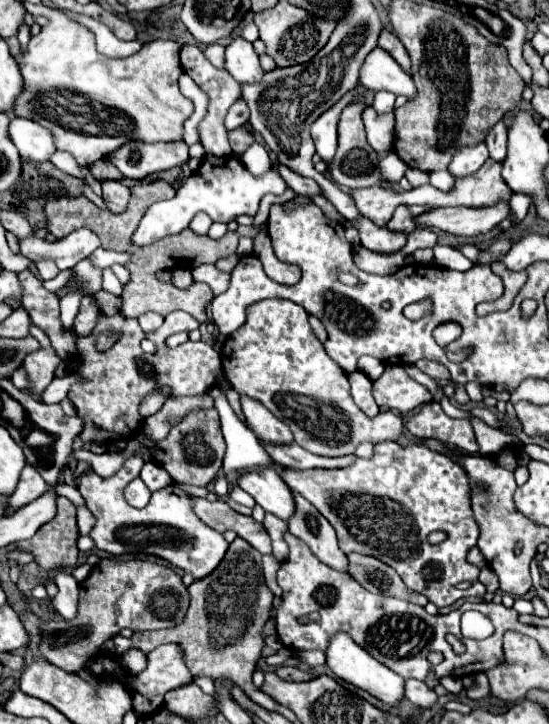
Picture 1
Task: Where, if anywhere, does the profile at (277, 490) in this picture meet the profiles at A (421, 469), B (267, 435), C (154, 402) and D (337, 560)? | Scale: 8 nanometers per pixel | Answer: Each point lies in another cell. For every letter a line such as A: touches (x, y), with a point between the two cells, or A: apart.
A: touches (286, 483)
B: apart
C: apart
D: touches (295, 507)

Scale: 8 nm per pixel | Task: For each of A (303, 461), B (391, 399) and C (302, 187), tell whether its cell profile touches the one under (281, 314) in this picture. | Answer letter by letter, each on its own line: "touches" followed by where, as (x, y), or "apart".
A: touches (321, 455)
B: touches (392, 410)
C: apart

